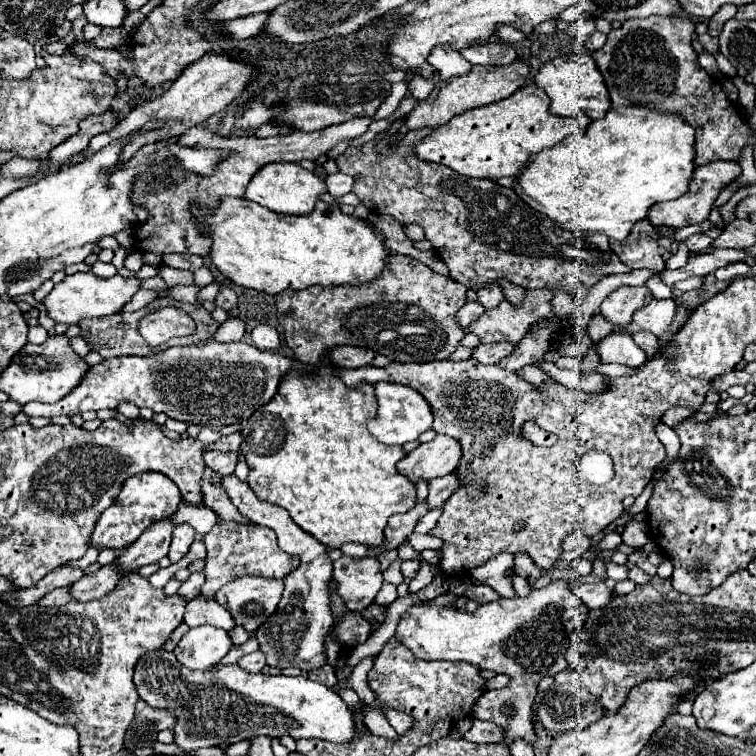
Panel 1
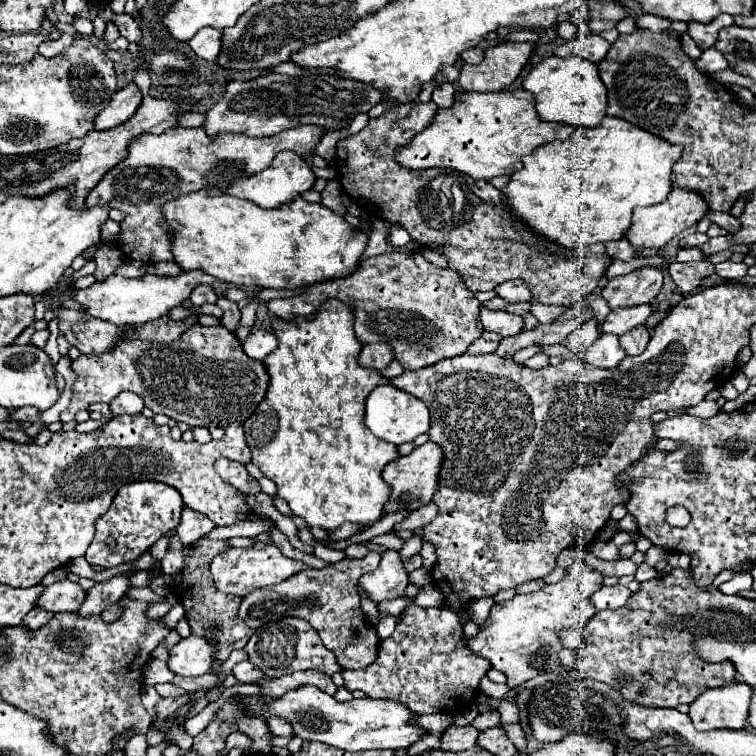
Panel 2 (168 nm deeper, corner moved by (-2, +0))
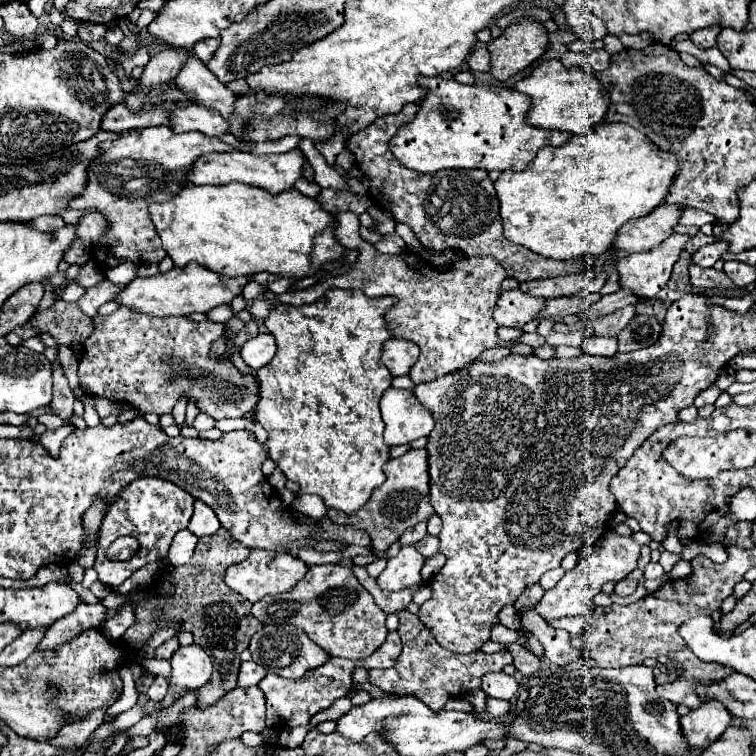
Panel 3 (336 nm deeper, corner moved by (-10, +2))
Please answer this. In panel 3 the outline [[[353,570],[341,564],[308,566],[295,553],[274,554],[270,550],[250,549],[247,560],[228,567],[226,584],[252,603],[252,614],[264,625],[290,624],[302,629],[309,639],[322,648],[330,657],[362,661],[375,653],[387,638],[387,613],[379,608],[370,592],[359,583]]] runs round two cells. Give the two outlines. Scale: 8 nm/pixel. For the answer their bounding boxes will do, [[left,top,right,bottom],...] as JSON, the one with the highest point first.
[[226,549,308,603],[252,564,387,661]]

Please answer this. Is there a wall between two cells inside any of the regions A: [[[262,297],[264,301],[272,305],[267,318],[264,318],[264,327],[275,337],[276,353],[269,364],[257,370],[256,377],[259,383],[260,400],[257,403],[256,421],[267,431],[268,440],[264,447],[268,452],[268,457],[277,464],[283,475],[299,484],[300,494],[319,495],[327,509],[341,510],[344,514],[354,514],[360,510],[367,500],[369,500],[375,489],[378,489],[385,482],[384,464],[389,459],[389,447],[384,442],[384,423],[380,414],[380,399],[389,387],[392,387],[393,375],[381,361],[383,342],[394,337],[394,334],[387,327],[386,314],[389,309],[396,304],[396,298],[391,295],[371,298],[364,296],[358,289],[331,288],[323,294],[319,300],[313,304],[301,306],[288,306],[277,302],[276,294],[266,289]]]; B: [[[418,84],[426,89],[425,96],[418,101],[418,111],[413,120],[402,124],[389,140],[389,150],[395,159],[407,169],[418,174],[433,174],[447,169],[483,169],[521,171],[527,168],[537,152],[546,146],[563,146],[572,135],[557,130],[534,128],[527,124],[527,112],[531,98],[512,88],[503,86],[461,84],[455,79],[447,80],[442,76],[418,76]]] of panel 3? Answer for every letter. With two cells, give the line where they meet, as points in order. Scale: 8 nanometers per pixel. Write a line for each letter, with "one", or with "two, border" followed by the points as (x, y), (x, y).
A: one
B: one

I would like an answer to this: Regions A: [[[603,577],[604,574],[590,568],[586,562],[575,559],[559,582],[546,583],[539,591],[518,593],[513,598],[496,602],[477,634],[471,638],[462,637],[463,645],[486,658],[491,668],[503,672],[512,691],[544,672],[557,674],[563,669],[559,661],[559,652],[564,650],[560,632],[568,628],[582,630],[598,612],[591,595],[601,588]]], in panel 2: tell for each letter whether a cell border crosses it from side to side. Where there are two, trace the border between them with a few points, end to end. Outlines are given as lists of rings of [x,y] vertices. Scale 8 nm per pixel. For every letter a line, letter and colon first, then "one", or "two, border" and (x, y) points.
A: one

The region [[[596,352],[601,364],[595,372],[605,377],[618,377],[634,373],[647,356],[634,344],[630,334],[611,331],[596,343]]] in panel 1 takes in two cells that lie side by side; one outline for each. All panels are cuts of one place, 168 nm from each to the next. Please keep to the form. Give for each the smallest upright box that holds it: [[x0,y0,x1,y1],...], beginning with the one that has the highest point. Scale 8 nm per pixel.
[[596,331,647,368],[595,363,634,377]]

